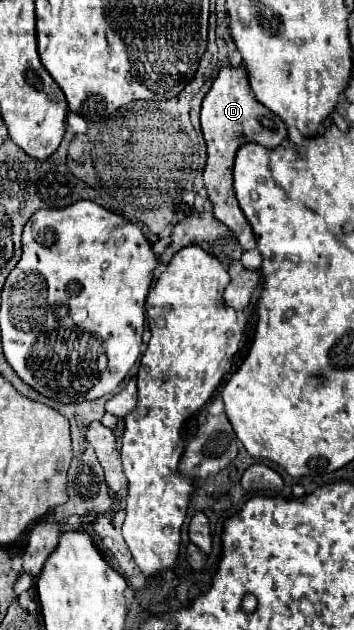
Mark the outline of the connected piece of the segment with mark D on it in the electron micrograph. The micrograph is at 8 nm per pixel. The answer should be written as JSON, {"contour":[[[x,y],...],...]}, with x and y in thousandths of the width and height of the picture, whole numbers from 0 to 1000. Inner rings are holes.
{"contour":[[[630,105],[602,127],[596,143],[573,156],[573,171],[568,171],[568,206],[573,219],[585,229],[585,260],[573,270],[573,289],[590,308],[590,317],[602,324],[602,343],[630,352],[675,381],[686,397],[720,394],[720,375],[715,365],[675,333],[669,314],[658,308],[658,254],[669,232],[692,225],[726,225],[754,235],[777,235],[782,229],[799,229],[811,222],[811,200],[799,190],[771,181],[760,171],[749,171],[737,162],[720,159],[703,127],[698,127],[698,111],[692,105]]]}

